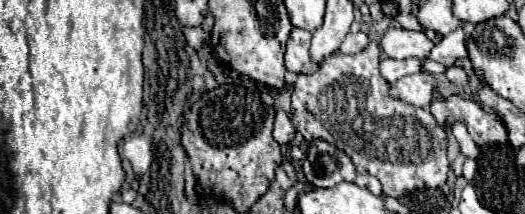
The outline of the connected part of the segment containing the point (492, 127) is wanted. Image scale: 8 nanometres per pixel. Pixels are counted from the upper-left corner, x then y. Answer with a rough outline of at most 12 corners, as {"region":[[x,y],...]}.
{"region":[[458,95],[436,99],[440,125],[462,121],[478,147],[508,141],[496,113]]}

